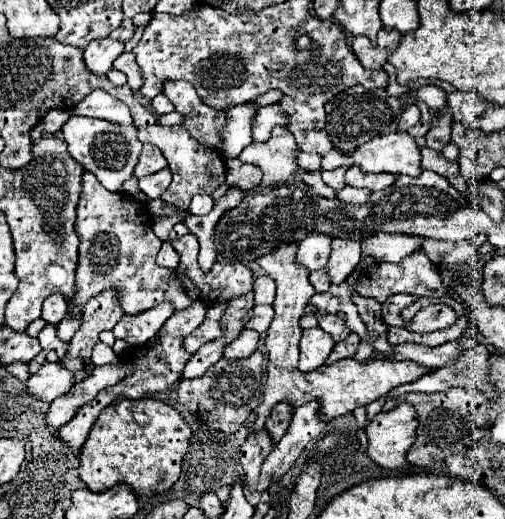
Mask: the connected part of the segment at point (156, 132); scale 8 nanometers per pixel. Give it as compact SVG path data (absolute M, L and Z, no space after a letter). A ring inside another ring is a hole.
M155 124L151 128L137 128L137 136L143 144L151 144L151 146L159 148L169 162L173 182L167 188L167 192L163 192L163 196L161 196L161 200L165 200L167 204L173 204L179 210L187 210L187 206L195 194L213 194L215 188L225 184L227 174L225 174L223 156L217 150L211 150L203 144L197 144L197 140L191 138L187 134L187 130L183 130L181 126Z

